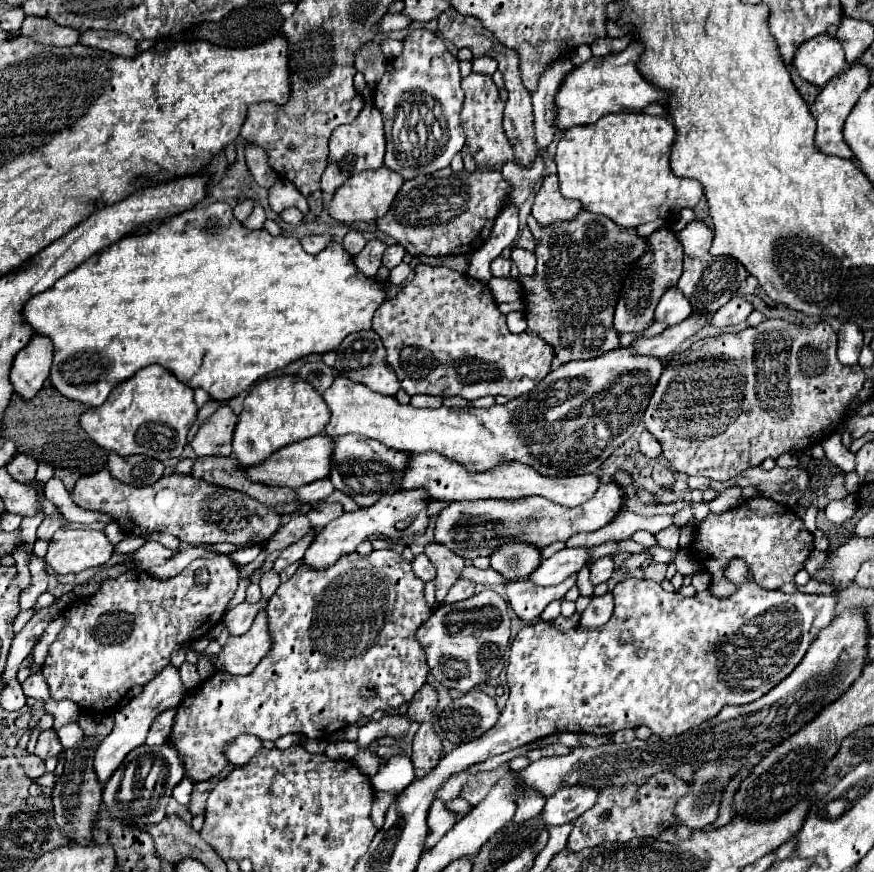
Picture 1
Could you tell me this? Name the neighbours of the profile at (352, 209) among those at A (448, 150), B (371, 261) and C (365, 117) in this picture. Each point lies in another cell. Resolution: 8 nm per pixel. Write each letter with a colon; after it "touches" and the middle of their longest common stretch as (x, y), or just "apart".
A: touches (394, 170)
B: apart
C: touches (354, 173)

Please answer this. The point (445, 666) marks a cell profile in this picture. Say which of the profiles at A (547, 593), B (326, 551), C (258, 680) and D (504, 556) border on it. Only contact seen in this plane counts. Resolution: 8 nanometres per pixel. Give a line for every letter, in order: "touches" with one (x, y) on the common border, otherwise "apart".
A: touches (508, 605)
B: apart
C: touches (421, 644)
D: apart

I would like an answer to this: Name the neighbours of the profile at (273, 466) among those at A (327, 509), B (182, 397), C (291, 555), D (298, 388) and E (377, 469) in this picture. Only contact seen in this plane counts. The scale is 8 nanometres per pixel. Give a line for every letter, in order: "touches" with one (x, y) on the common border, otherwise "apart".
A: apart
B: apart
C: apart
D: touches (280, 448)
E: touches (329, 457)

